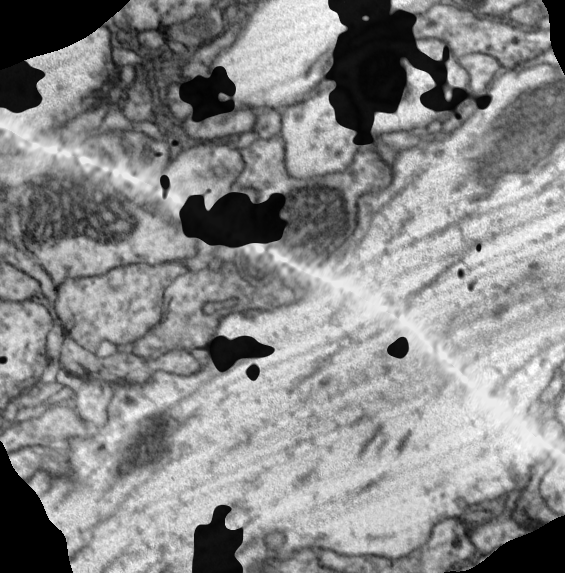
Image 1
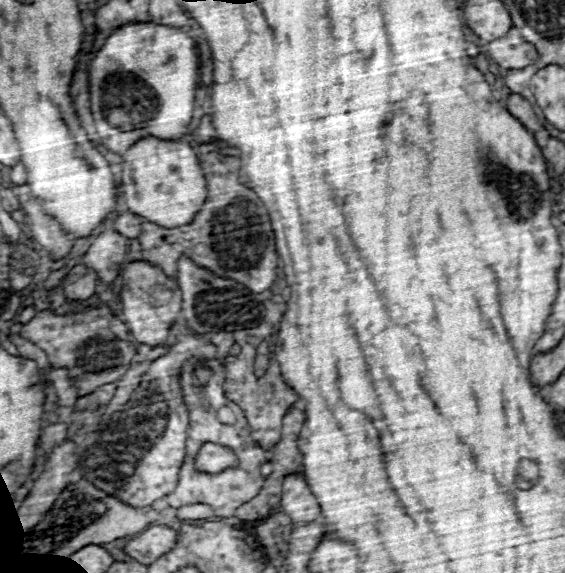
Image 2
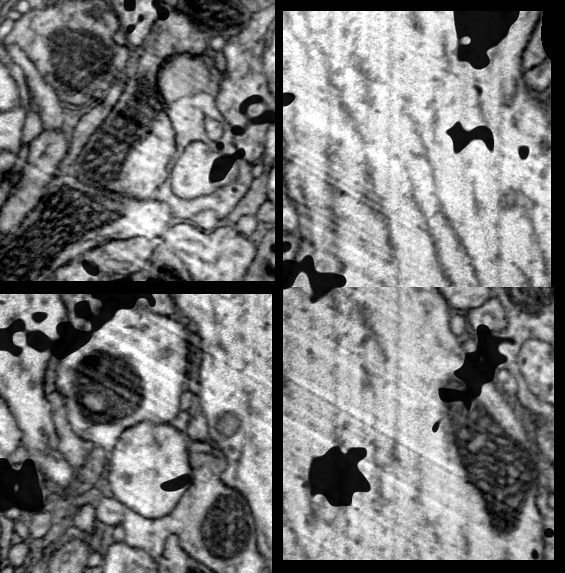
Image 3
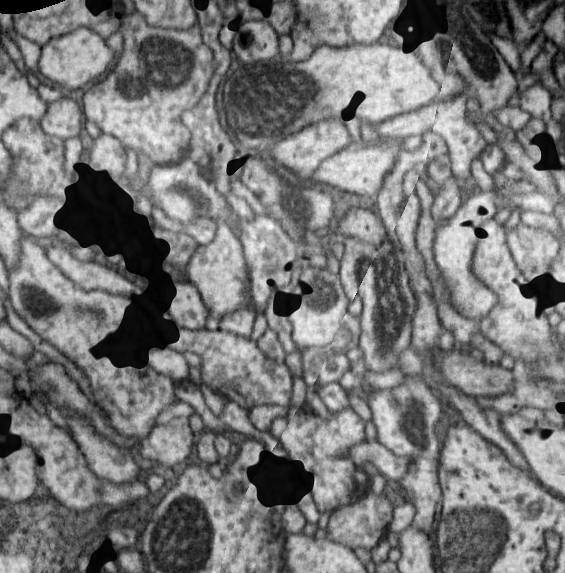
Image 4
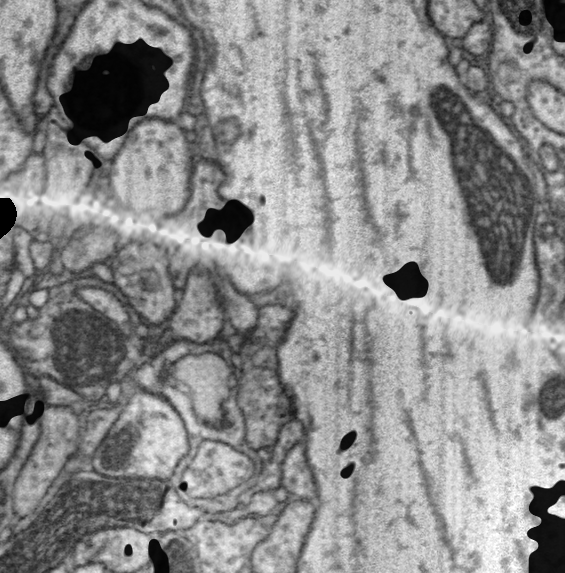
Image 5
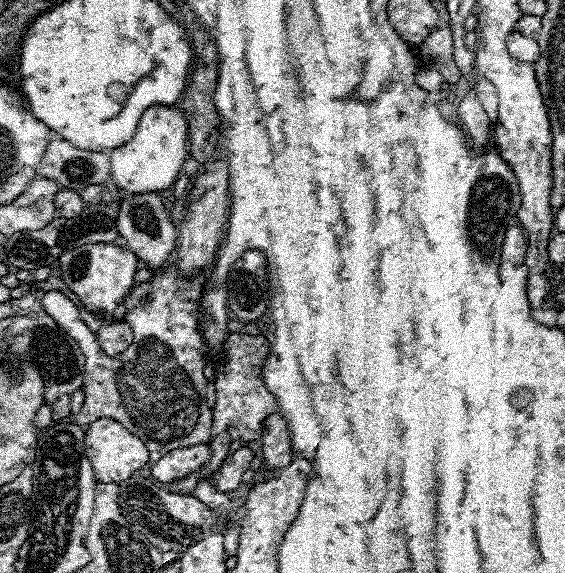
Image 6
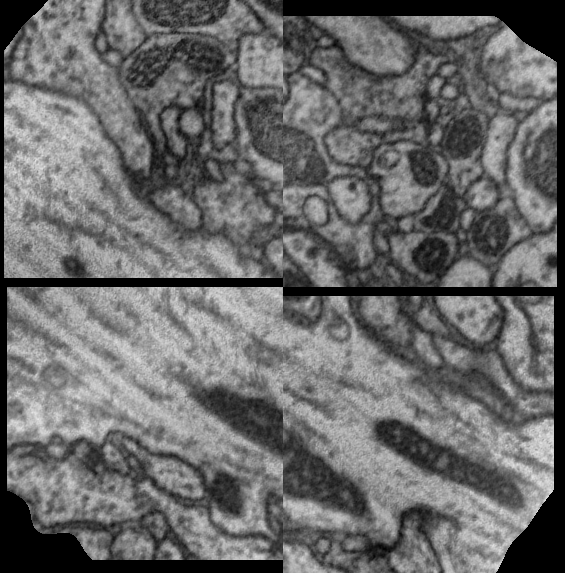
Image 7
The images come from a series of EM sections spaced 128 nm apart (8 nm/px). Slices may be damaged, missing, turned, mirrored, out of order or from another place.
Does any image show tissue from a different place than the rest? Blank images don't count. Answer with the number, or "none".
4

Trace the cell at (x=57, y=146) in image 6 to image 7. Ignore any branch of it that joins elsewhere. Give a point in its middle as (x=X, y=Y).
(x=492, y=232)

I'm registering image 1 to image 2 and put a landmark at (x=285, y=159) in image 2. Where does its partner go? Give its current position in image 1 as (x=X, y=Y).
(x=393, y=234)

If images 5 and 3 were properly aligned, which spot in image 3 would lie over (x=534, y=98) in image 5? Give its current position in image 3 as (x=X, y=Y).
(x=530, y=373)

